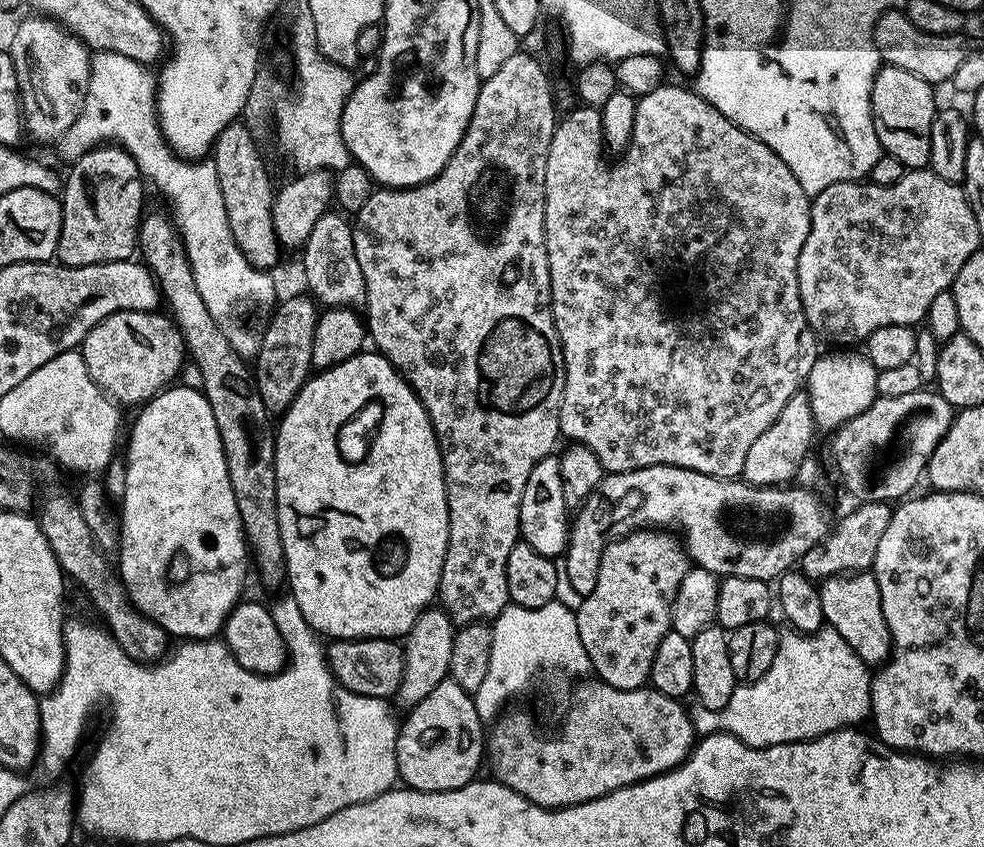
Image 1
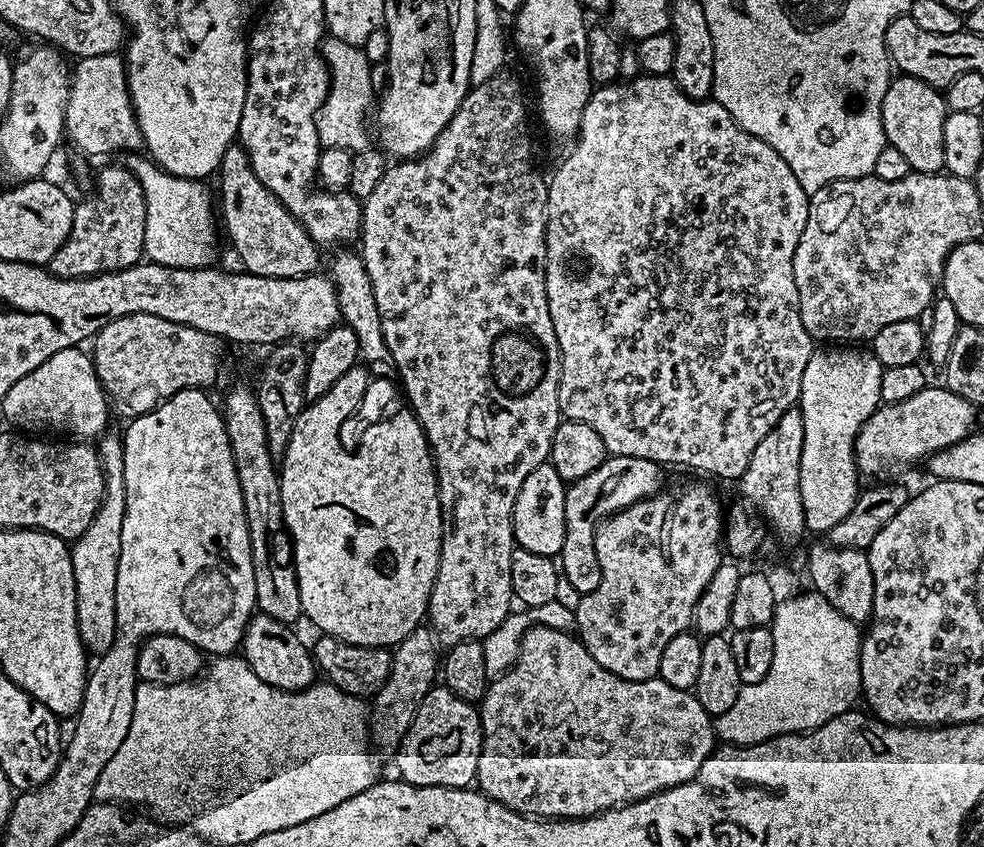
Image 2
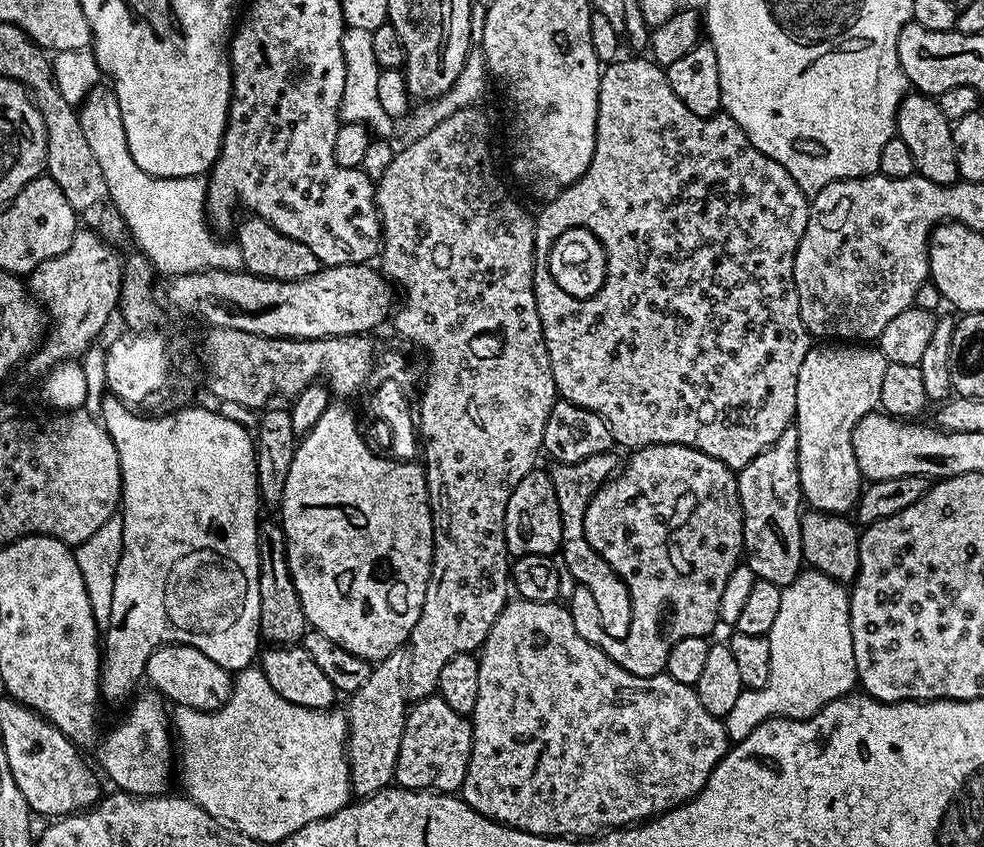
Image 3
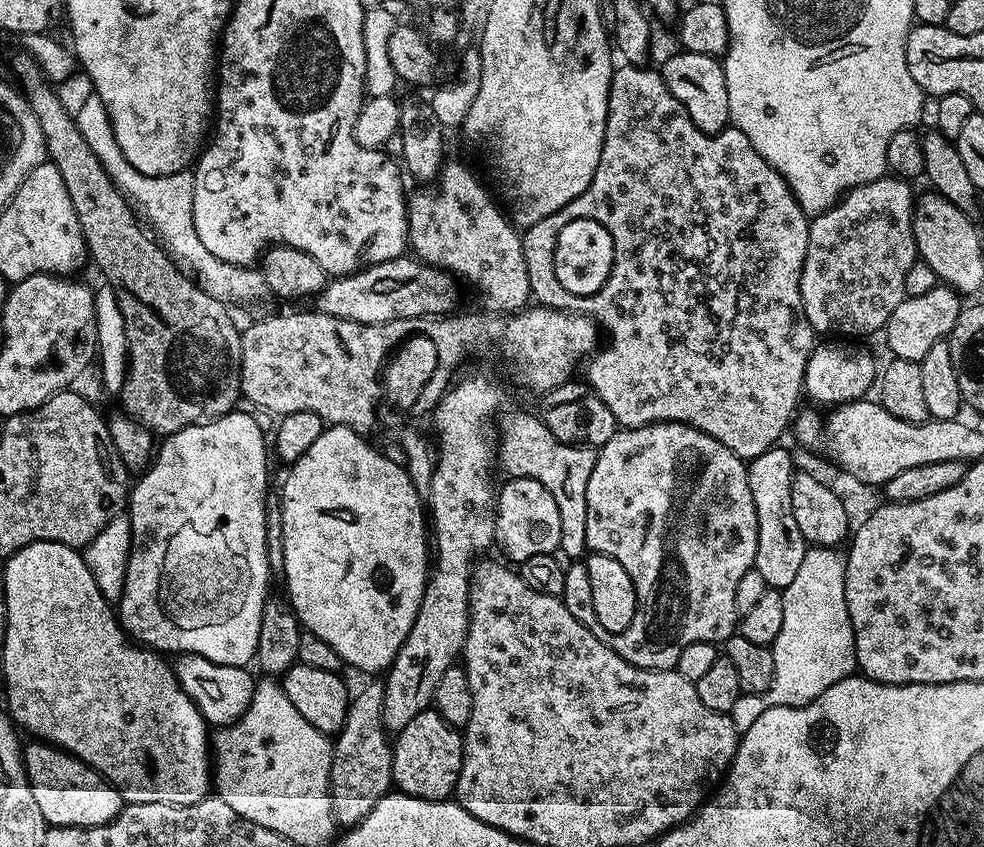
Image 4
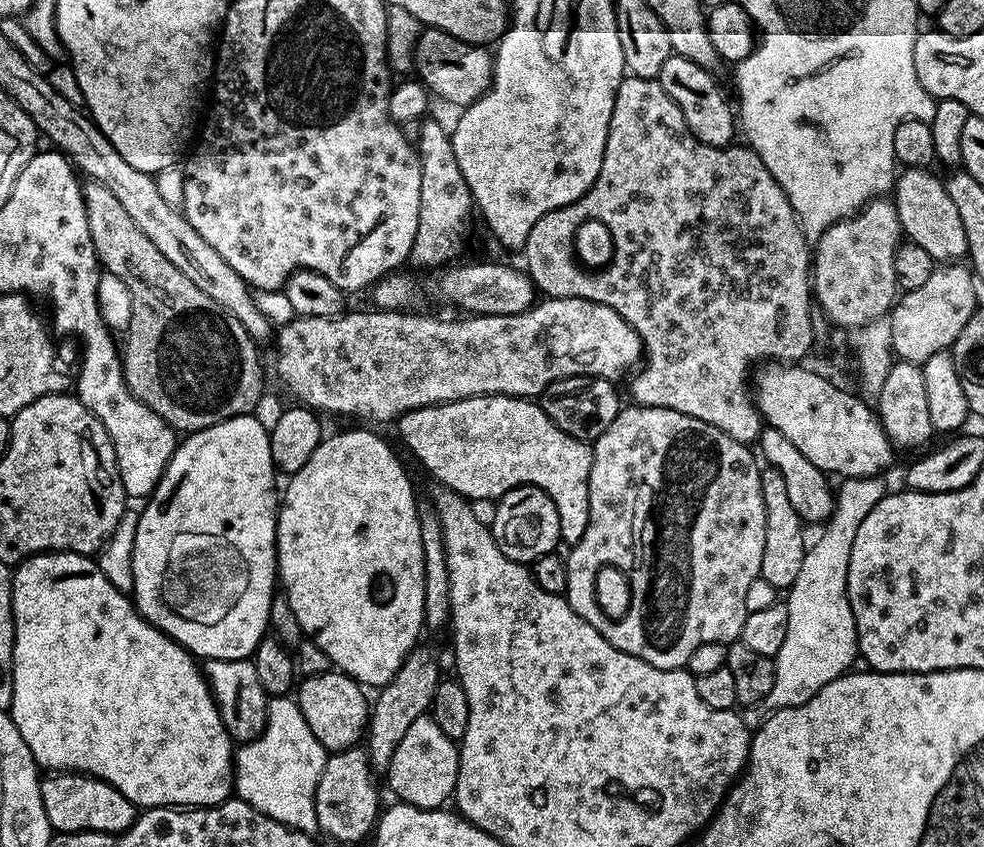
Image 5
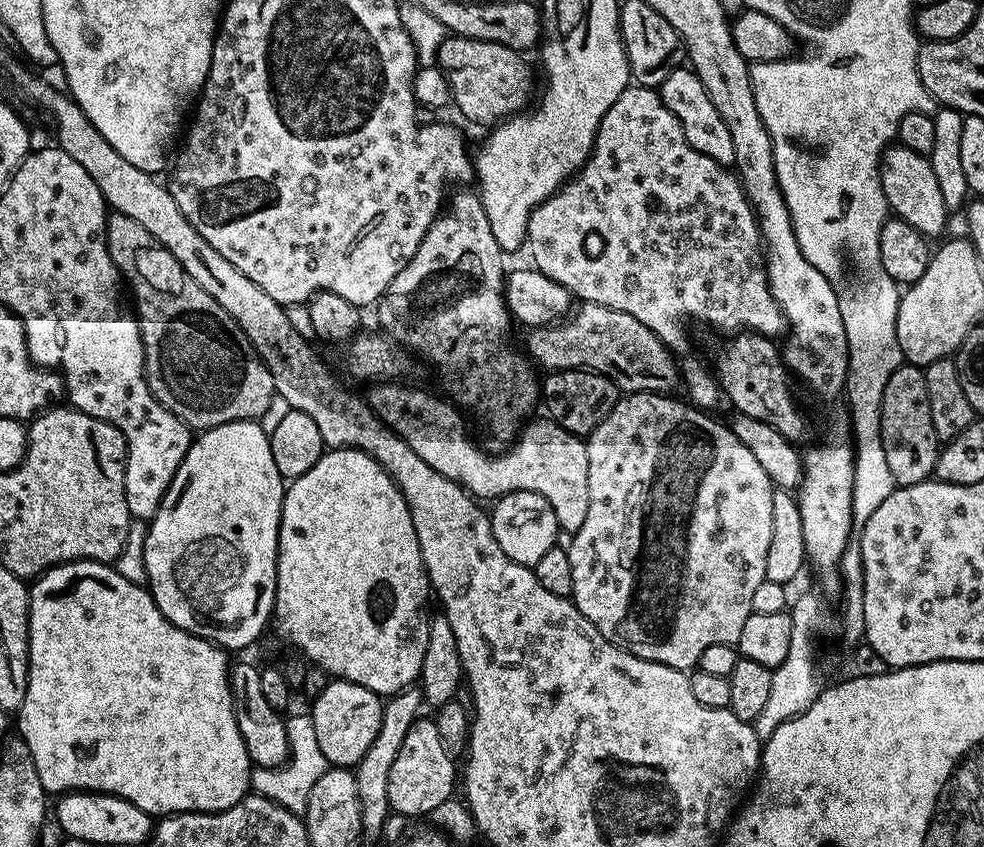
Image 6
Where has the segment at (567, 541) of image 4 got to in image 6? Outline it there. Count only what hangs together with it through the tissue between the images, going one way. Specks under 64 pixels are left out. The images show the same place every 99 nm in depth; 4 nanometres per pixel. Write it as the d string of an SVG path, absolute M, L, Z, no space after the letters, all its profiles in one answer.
M396 382L373 383L366 399L374 414L378 414L378 418L398 434L398 438L406 441L422 462L455 484L461 484L481 501L492 502L508 492L537 492L550 502L556 515L556 527L561 533L582 530L586 510L590 510L590 458L588 445L581 437L567 432L550 418L533 419L525 423L516 439L511 441L509 452L491 456L472 441L460 417L461 409L451 399L392 383Z

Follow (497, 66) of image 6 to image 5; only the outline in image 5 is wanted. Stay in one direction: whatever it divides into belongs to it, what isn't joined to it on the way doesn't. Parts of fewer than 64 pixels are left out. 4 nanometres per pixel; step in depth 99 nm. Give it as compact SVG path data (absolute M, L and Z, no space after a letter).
M424 28L417 38L414 57L414 72L421 84L428 89L433 97L445 100L448 104L457 104L464 108L467 104L475 105L485 92L492 86L492 58L493 53L487 47L471 44L470 42L458 42L450 34L446 34L437 28Z

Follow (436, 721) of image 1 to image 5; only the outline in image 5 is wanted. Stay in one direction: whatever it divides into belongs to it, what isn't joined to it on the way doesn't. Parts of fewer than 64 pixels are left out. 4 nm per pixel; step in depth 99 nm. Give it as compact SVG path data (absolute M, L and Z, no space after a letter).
M425 714L414 718L402 742L398 742L398 750L394 750L394 758L390 758L386 773L388 788L396 795L397 801L412 804L415 808L443 809L447 805L444 803L453 799L459 765L457 741L446 738L431 714Z

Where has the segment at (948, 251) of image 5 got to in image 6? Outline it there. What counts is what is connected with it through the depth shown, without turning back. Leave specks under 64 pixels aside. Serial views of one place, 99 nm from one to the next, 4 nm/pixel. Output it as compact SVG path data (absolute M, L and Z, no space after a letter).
M893 143L885 148L880 156L880 181L886 194L889 209L899 219L910 222L914 230L918 230L925 238L943 237L944 227L948 224L950 209L942 202L942 190L938 186L938 178L934 178L931 159L900 143Z

